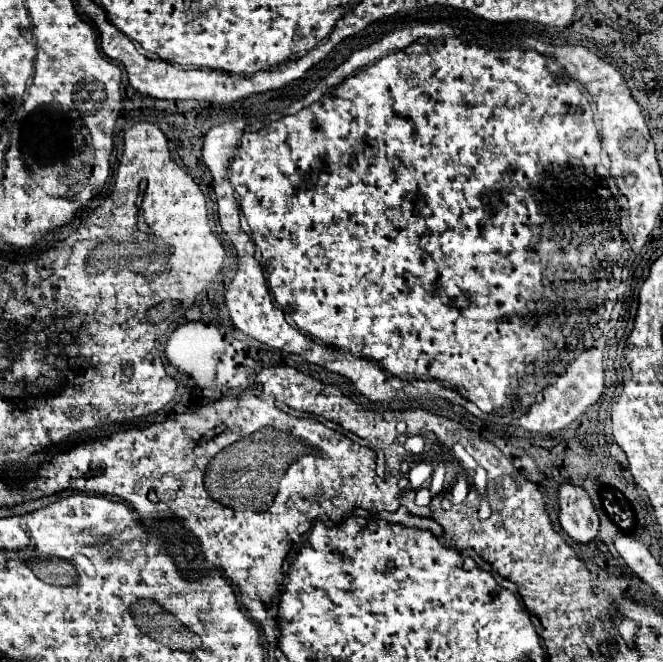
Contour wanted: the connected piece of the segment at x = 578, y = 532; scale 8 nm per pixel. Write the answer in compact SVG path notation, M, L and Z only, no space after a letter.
M562 484L558 492L560 500L560 526L568 536L580 544L588 544L596 538L600 520L598 512L582 486Z

